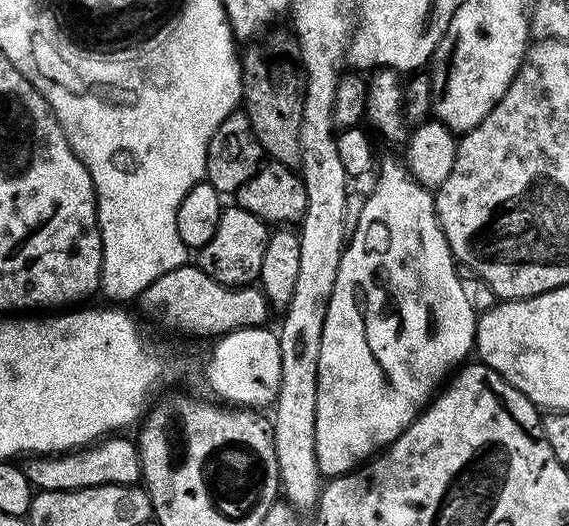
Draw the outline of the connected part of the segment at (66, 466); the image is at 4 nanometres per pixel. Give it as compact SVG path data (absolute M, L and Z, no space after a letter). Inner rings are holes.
M111 434L87 447L65 454L39 456L25 461L26 477L35 489L43 492L67 492L84 490L92 486L119 484L137 485L142 479L142 463L138 454L138 445L133 439L125 440L125 435Z

